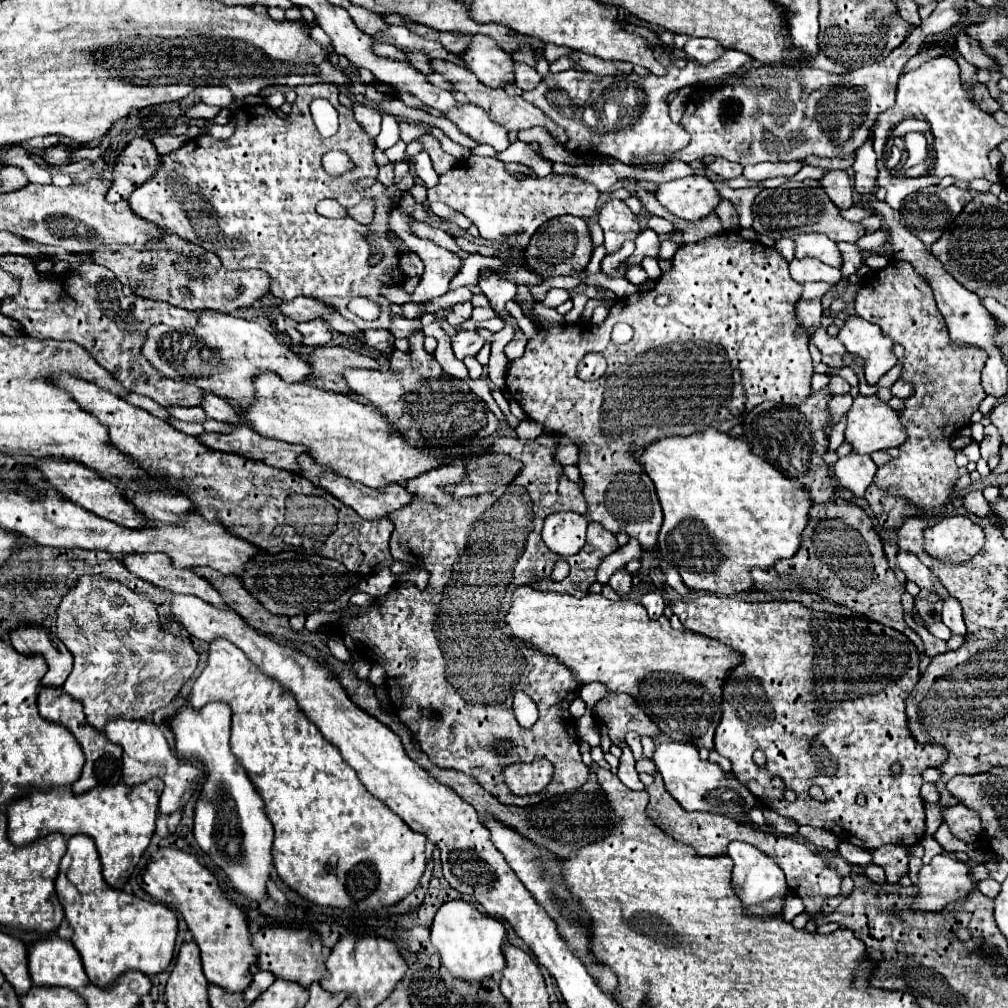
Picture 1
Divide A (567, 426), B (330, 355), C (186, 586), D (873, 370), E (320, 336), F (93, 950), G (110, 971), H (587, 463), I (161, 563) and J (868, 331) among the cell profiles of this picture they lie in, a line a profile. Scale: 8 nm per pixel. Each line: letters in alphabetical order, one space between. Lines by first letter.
A H
B
C I
D J
E
F G

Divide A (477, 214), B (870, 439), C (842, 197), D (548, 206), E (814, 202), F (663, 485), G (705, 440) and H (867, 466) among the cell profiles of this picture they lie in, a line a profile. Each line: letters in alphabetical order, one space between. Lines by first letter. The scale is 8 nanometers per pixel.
A D
B
C
E
F G
H

